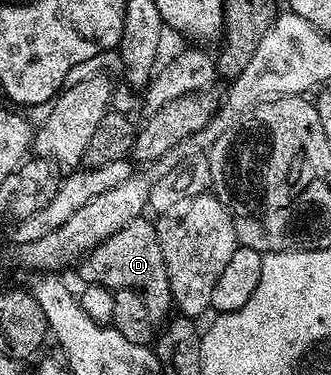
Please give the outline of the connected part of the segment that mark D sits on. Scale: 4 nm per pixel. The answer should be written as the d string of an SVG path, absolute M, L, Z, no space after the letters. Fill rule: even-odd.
M141 216L130 220L130 224L126 224L122 228L118 228L116 232L106 236L101 243L88 251L83 259L84 274L88 278L93 278L96 282L101 282L104 286L109 286L109 291L120 289L130 289L142 298L143 304L146 306L146 312L153 324L160 324L165 321L173 313L174 303L172 301L172 293L170 292L170 280L166 272L164 257L162 256L162 244L156 235L156 227L151 221L147 222L147 217Z

